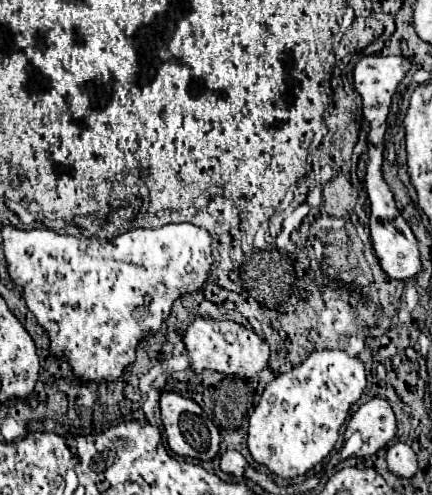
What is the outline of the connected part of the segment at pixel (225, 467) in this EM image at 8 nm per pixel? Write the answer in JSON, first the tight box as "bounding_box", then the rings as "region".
{"bounding_box":[221,449,249,477],"region":[[[227,449],[227,451],[221,455],[221,471],[231,473],[231,475],[235,475],[235,477],[243,477],[247,465],[249,465],[249,463],[245,461],[245,457],[243,457],[239,451],[235,451],[235,449]]]}

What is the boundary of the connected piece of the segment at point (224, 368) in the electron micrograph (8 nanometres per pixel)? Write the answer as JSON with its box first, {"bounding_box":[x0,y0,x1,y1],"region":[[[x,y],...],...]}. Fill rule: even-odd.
{"bounding_box":[183,317,269,377],"region":[[[197,317],[185,337],[183,343],[191,357],[191,367],[195,371],[213,369],[225,375],[239,375],[239,377],[255,377],[263,367],[267,367],[269,359],[269,345],[261,339],[253,329],[247,329],[235,321],[217,321],[209,317]]]}

